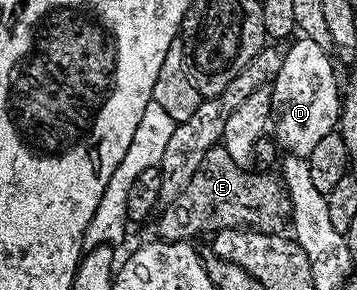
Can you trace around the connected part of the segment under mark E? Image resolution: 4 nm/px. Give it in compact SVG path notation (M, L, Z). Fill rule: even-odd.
M221 146L208 150L192 182L180 190L175 200L161 209L157 235L164 240L193 241L193 236L213 234L225 228L244 228L253 225L254 216L263 220L263 225L278 226L290 219L290 195L286 186L273 171L254 170L246 172L243 165L230 157L228 150Z

